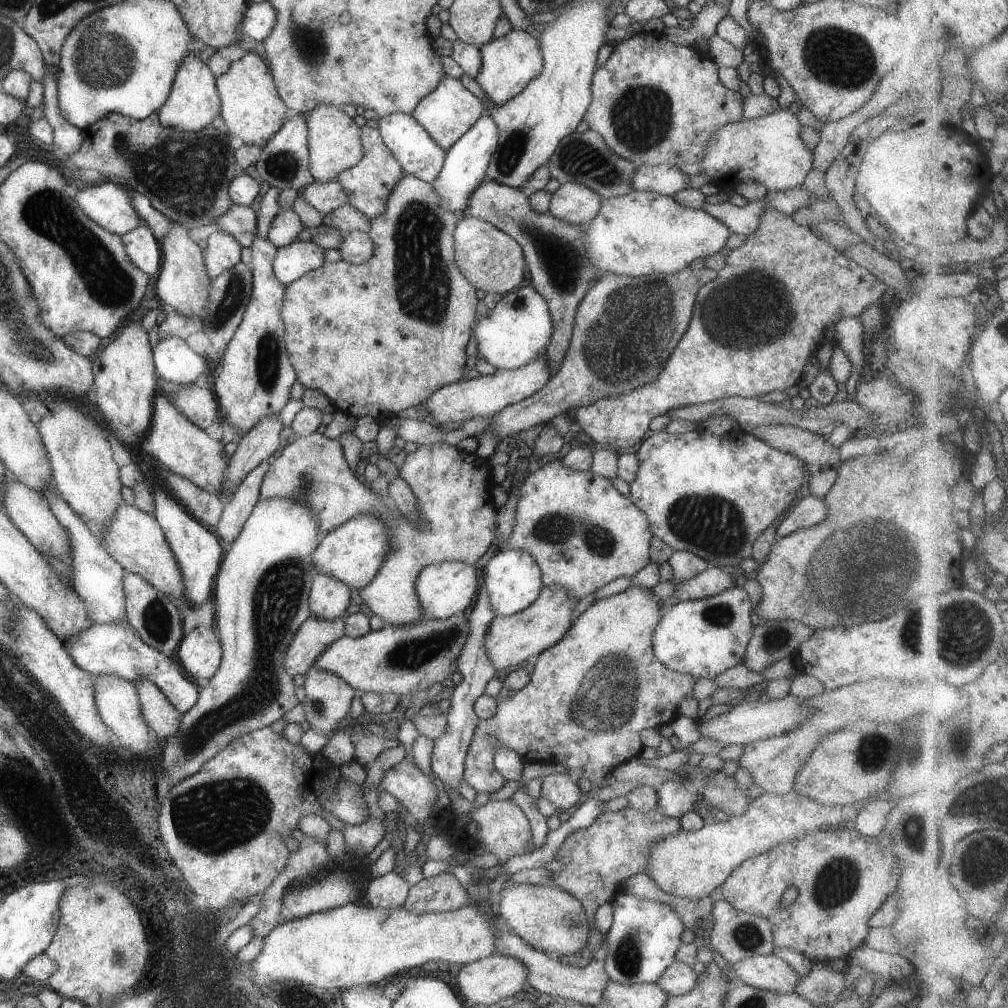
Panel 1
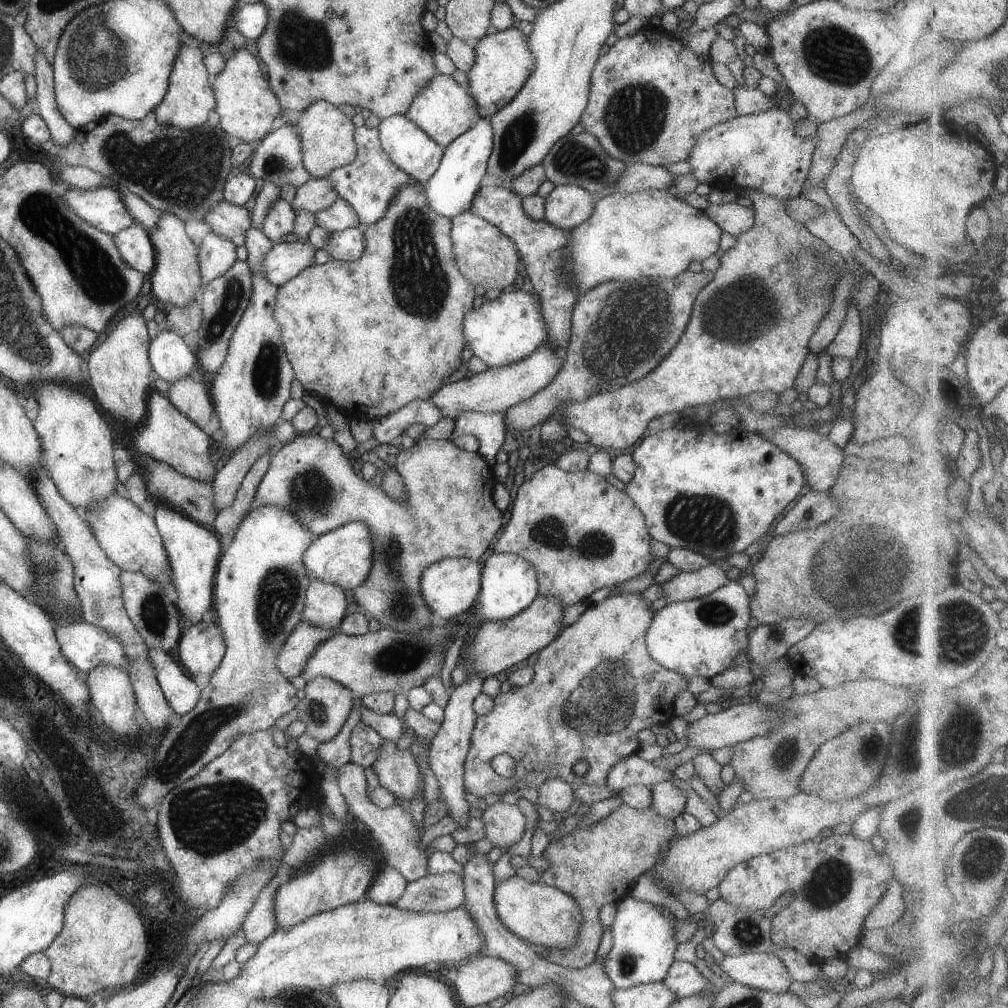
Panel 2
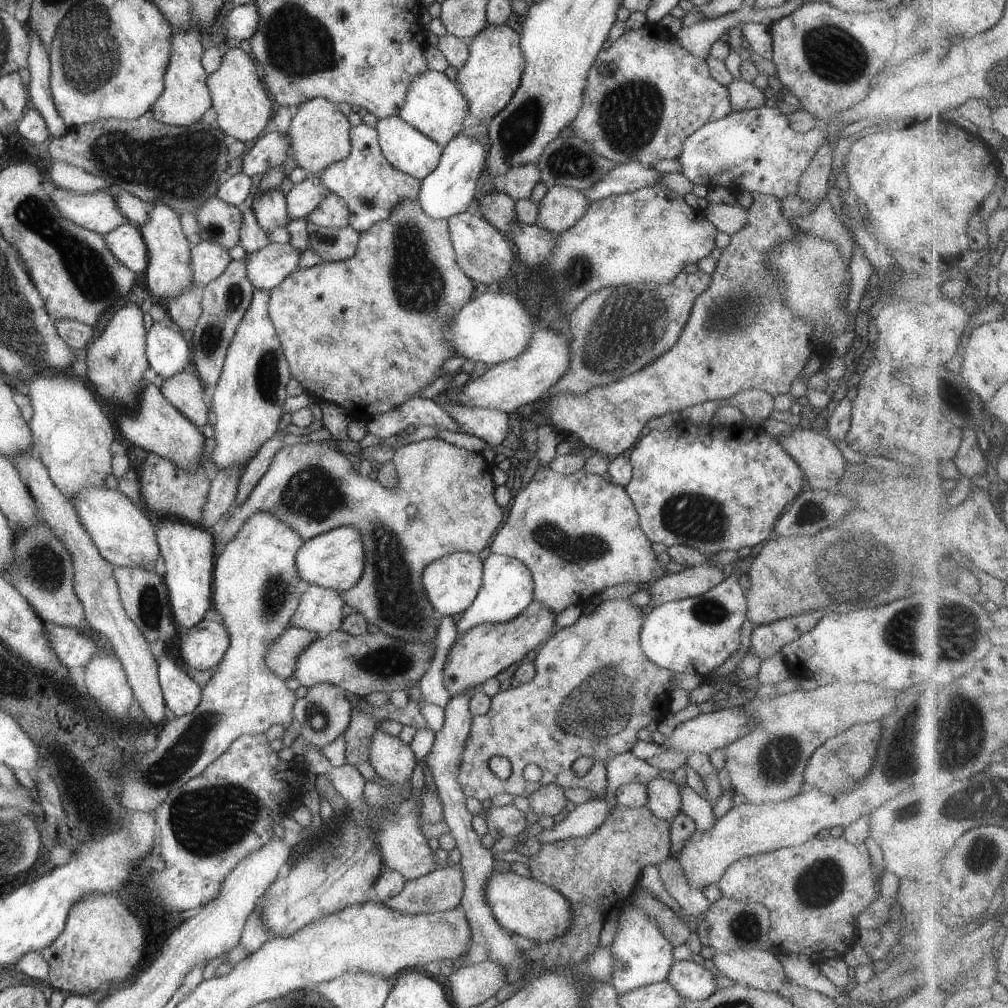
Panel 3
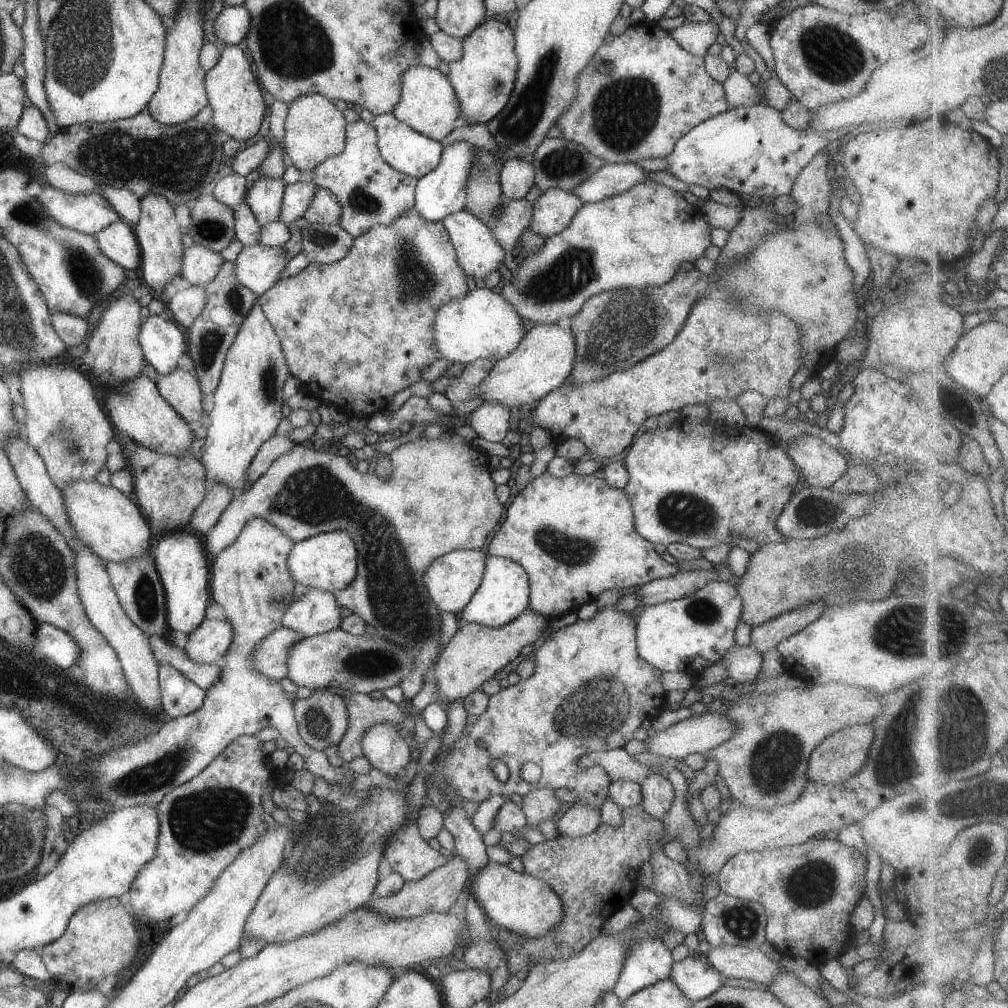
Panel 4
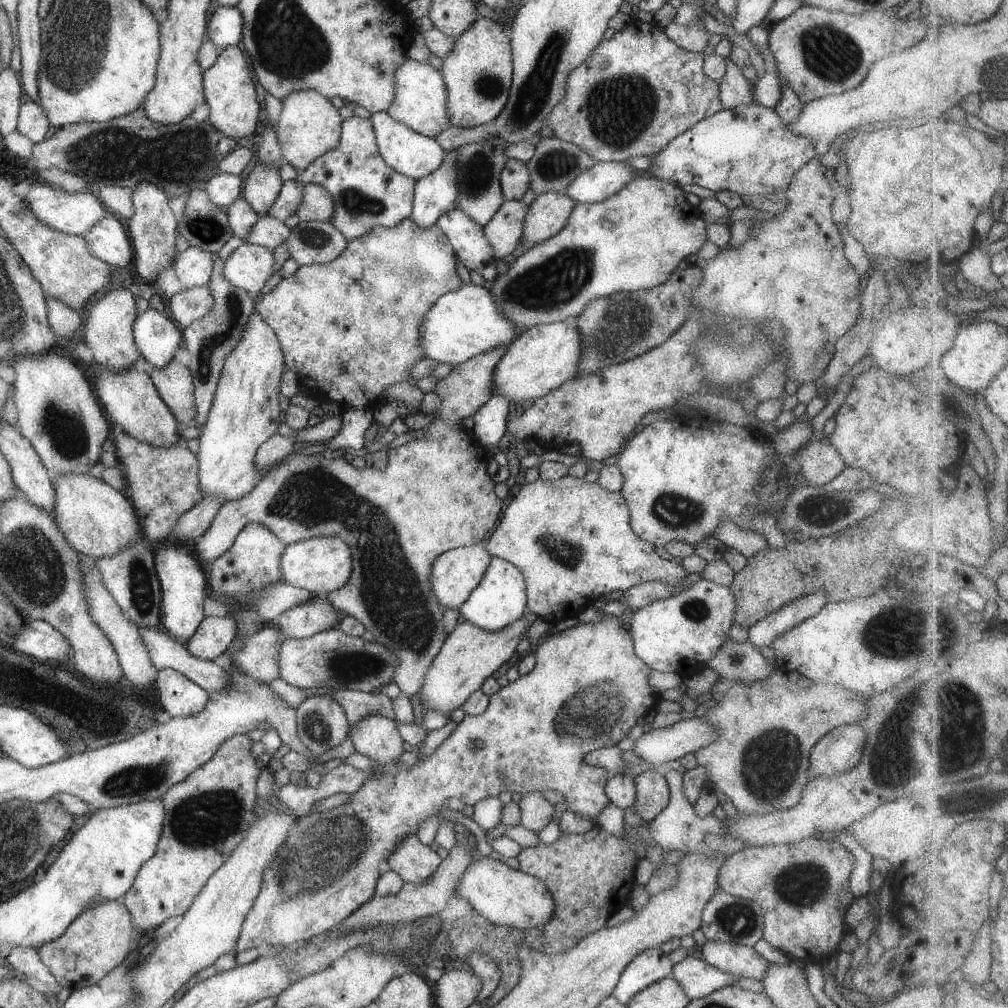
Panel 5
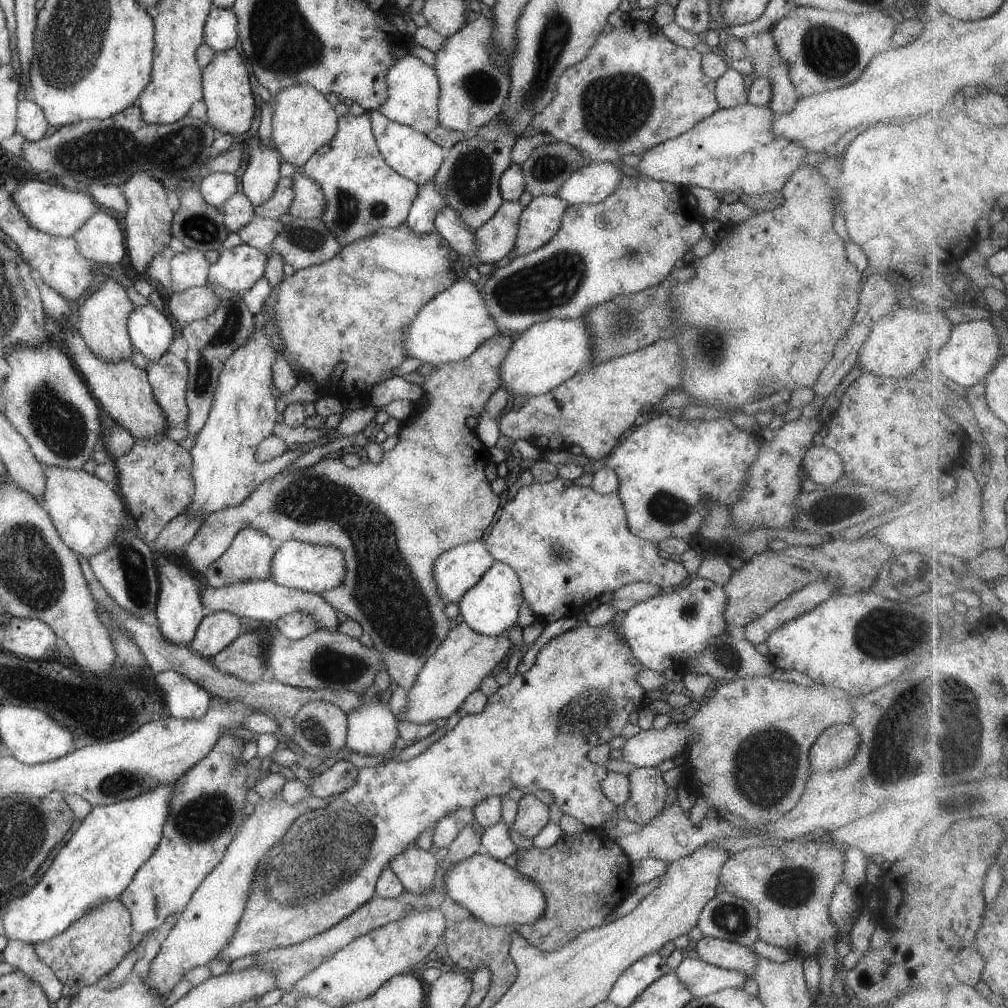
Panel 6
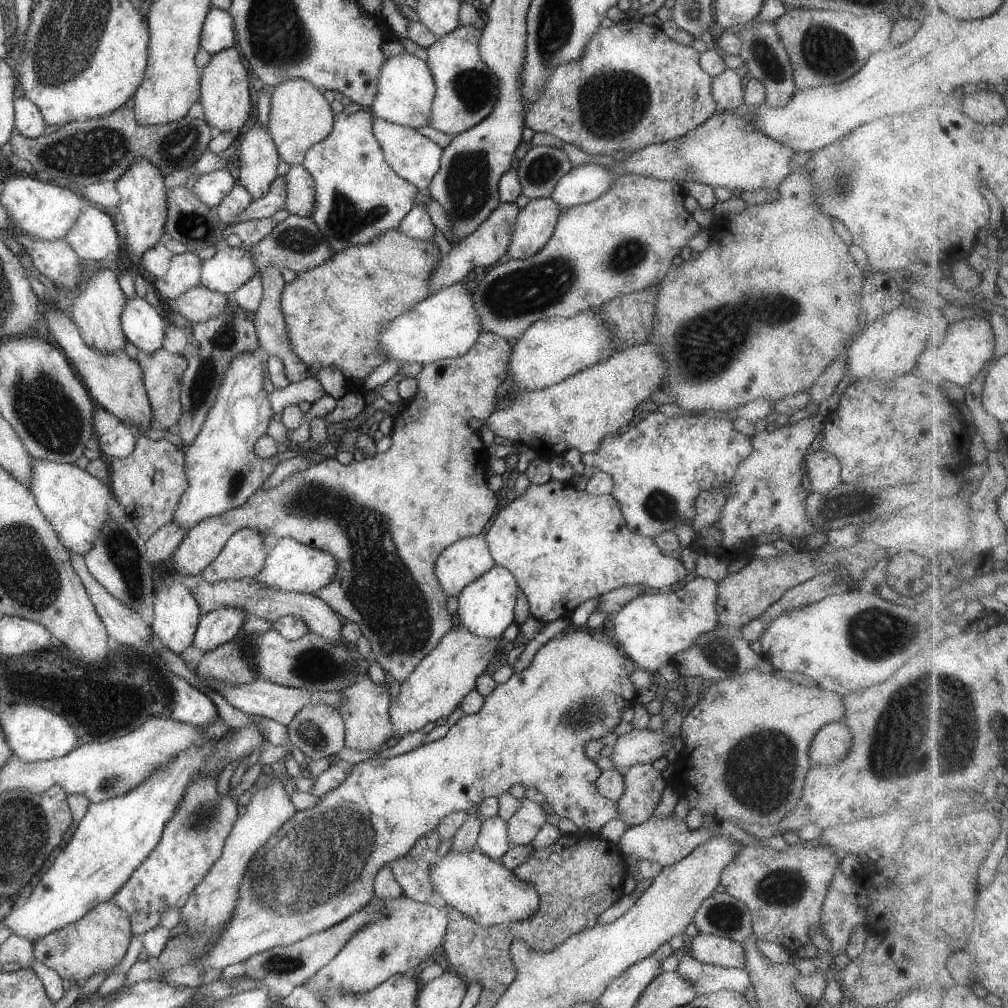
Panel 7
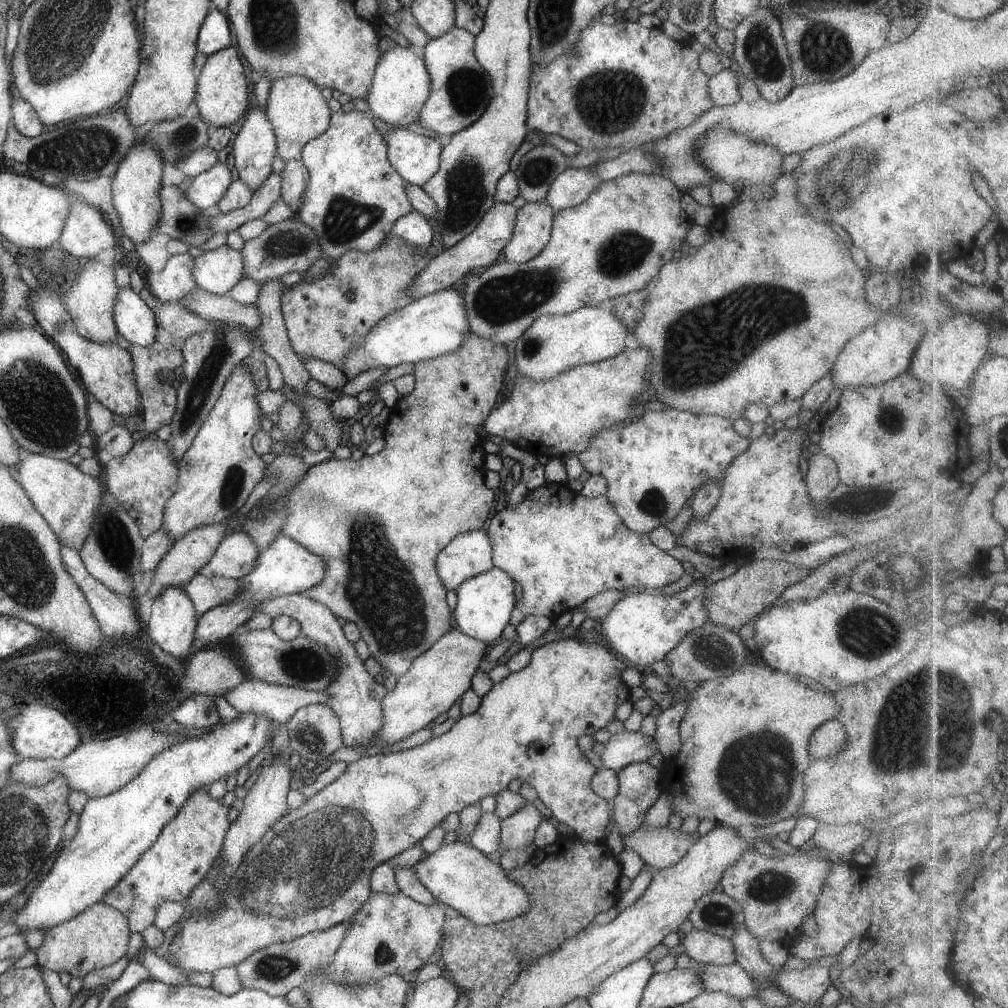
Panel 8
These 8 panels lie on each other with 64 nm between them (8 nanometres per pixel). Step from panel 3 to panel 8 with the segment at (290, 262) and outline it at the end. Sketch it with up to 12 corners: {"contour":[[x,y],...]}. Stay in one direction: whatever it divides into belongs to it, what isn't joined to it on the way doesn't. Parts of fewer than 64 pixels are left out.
{"contour":[[221,242],[194,259],[196,288],[226,295],[244,276]]}

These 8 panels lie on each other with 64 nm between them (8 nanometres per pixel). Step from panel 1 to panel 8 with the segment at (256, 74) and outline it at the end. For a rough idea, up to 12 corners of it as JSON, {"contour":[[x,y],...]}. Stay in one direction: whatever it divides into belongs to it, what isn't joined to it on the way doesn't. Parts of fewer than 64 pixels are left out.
{"contour":[[238,50],[212,53],[194,102],[211,128],[242,121],[248,80]]}

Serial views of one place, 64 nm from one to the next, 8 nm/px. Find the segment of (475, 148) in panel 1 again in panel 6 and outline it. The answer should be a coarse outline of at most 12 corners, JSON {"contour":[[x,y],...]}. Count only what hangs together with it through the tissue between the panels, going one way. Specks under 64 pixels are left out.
{"contour":[[434,180],[421,184],[404,223],[418,234],[434,230],[447,200]]}

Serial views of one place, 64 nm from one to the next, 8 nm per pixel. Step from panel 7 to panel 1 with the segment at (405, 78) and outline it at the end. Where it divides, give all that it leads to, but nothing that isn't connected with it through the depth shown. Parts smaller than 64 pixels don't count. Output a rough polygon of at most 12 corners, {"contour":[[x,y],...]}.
{"contour":[[445,76],[412,116],[447,151],[486,113]]}

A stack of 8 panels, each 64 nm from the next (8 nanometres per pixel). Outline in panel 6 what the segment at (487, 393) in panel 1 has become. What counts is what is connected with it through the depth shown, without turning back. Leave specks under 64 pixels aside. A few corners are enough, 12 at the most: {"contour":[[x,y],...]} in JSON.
{"contour":[[583,318],[534,323],[500,367],[513,396],[550,392],[592,363]]}

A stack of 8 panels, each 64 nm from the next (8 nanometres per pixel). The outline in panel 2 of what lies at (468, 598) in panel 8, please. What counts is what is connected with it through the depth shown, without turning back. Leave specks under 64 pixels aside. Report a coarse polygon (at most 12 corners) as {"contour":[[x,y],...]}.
{"contour":[[496,553],[484,563],[478,602],[459,624],[440,678],[451,672],[472,621],[506,620],[539,595],[532,563]]}

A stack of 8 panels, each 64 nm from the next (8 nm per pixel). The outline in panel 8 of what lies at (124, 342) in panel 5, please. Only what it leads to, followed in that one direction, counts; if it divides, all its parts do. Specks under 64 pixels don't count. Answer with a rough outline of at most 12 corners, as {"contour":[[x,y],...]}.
{"contour":[[90,259],[64,306],[80,336],[117,344],[114,267]]}

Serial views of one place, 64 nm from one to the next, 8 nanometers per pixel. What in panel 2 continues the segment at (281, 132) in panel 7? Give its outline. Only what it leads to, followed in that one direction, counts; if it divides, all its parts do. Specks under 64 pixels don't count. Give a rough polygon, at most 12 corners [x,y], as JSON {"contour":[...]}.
{"contour":[[319,100],[296,126],[312,179],[357,157],[356,126]]}

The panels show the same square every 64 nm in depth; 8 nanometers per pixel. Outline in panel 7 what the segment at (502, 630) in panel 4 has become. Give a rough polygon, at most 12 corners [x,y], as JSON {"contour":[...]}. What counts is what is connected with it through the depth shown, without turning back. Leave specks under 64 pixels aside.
{"contour":[[452,627],[391,698],[392,738],[454,712],[507,644]]}

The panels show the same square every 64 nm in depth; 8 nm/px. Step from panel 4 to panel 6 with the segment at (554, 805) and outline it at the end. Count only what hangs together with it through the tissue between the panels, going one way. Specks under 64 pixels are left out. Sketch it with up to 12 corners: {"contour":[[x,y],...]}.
{"contour":[[533,793],[518,803],[510,827],[528,838],[550,822],[548,805]]}

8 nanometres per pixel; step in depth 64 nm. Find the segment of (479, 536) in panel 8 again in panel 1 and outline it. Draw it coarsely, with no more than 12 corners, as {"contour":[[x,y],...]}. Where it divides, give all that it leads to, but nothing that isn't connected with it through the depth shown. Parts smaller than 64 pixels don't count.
{"contour":[[444,561],[416,578],[424,620],[447,619],[472,604],[474,565]]}

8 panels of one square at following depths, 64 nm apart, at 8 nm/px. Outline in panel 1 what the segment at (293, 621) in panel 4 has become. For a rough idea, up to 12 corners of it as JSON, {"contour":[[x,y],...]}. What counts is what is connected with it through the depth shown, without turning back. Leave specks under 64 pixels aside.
{"contour":[[319,572],[309,594],[311,615],[338,618],[350,605],[341,580]]}

